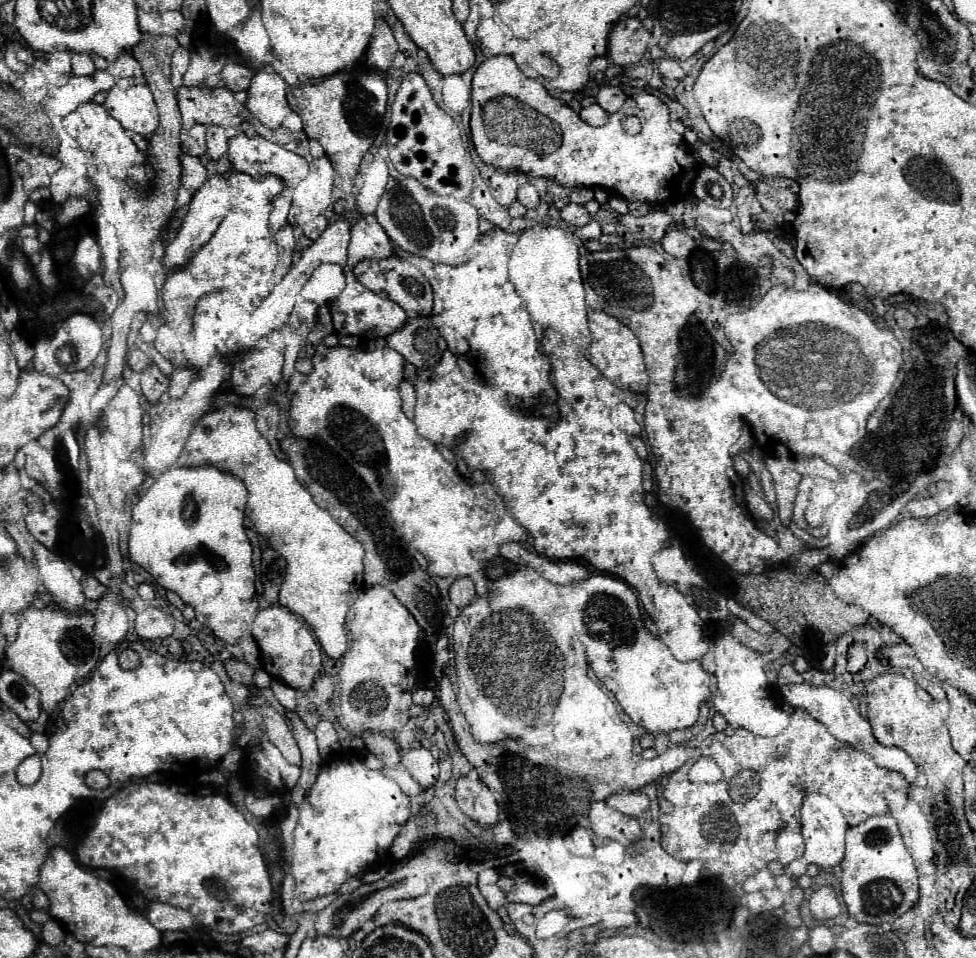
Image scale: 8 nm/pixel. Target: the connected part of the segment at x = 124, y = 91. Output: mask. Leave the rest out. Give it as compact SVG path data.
M143 76L119 78L103 106L129 132L147 138L157 128L159 112Z

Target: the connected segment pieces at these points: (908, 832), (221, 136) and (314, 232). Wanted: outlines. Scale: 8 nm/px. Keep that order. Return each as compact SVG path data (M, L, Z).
M889 790L885 794L889 814L899 822L901 836L917 864L917 870L921 876L933 876L935 866L931 862L933 858L933 844L931 844L931 834L929 834L929 824L927 818L921 810L921 806L909 798L907 792L895 792Z
M219 126L207 128L207 154L213 160L219 160L227 154L227 142L229 142L229 136L225 128L219 128Z
M315 216L315 218L311 218L307 224L303 224L301 230L303 230L303 234L305 234L309 240L313 240L313 238L317 238L317 236L325 230L325 226L327 226L325 218L323 218L323 216Z

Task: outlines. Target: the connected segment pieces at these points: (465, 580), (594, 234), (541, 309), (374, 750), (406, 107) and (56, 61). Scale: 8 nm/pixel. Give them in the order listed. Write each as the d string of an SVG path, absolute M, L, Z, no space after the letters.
M457 576L449 588L449 598L459 608L463 608L467 602L471 602L475 598L475 594L477 594L475 582L469 576Z
M591 220L589 224L581 226L581 228L577 230L577 234L579 234L581 238L599 238L599 236L601 236L601 222Z
M545 226L545 228L529 228L519 234L515 248L511 250L509 258L509 280L513 282L517 294L527 302L533 320L543 326L551 326L561 332L561 336L569 342L581 342L583 336L589 336L587 310L583 298L583 284L579 272L579 248L573 238L559 226Z
M365 730L361 734L361 738L367 744L367 748L371 750L371 754L379 756L385 762L385 766L397 766L399 764L399 750L397 750L397 744L391 736L387 736L383 732Z
M421 74L405 76L391 112L393 114L391 132L387 132L387 150L393 168L401 176L419 180L433 192L449 194L457 200L469 200L475 178L467 168L467 150L461 142L461 132L457 128L457 122L435 104Z
M55 50L49 56L49 66L57 72L69 72L71 70L71 52L67 50Z

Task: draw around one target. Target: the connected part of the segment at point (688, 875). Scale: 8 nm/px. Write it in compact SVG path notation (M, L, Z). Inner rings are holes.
M665 852L665 856L667 858L673 858L675 862L683 862L685 869L681 878L681 884L693 884L693 882L697 882L702 877L703 864L699 860L679 860L679 858L675 858L675 856L671 856L667 852Z

